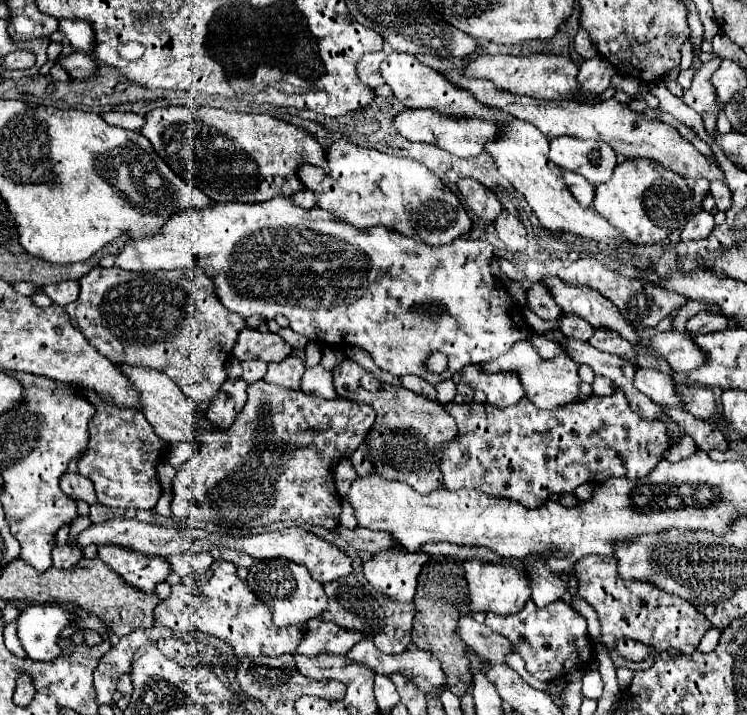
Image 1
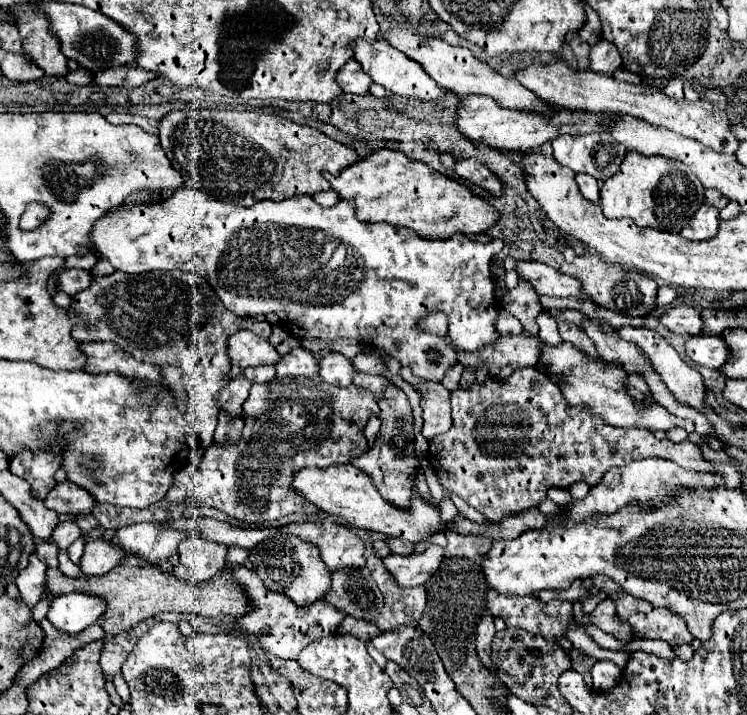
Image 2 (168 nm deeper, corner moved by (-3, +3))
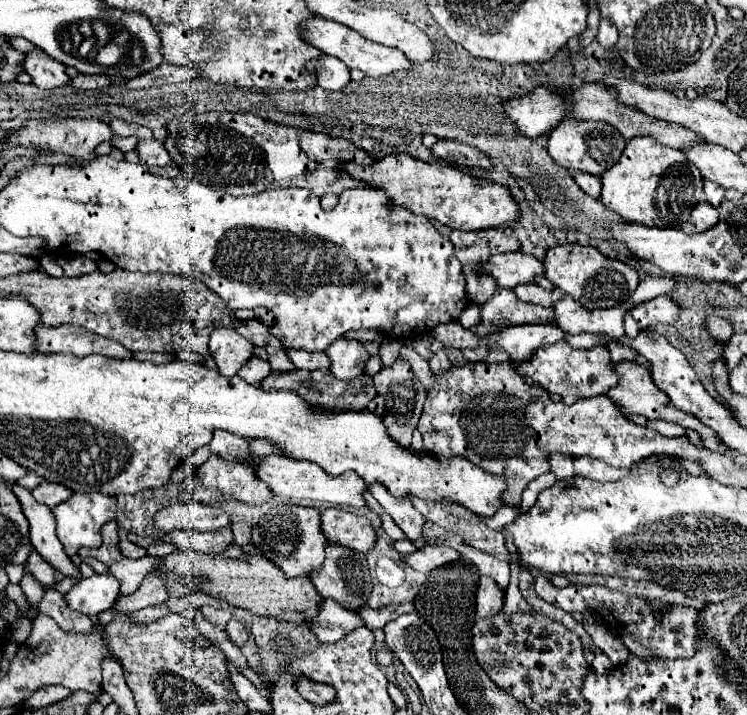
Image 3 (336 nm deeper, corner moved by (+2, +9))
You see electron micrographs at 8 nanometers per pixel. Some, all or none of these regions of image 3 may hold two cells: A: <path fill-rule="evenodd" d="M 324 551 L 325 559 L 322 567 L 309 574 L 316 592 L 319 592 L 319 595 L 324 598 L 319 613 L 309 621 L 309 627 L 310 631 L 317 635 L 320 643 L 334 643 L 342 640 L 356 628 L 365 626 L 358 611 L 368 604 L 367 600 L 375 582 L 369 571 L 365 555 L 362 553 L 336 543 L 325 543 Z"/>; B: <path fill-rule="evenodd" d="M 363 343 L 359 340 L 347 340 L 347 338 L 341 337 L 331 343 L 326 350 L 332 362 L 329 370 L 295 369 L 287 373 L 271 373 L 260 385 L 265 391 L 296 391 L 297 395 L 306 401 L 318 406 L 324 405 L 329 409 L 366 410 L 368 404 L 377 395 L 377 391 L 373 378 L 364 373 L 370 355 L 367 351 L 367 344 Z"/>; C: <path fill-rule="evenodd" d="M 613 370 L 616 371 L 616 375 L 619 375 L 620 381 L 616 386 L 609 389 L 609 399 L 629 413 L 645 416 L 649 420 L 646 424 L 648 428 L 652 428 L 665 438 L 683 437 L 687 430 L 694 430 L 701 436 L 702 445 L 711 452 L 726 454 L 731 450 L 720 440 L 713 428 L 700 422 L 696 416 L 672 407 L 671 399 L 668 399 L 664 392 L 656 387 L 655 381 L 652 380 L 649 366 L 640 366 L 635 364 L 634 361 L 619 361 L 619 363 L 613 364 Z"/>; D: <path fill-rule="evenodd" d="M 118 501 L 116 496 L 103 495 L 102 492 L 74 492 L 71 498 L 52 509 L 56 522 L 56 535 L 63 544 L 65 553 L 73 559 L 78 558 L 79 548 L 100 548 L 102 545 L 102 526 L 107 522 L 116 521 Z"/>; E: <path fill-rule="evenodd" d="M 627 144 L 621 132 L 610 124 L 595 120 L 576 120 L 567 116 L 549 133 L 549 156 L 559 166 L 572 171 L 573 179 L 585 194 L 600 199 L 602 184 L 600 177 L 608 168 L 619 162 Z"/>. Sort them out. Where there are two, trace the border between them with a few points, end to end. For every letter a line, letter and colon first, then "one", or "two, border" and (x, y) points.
A: two, border (324, 599), (335, 599), (344, 607), (357, 611)
B: two, border (328, 370), (341, 379), (350, 379), (360, 373), (364, 373)
C: two, border (649, 421), (654, 419), (672, 421), (680, 425), (685, 431)
D: one
E: two, border (573, 172), (580, 170), (599, 177)

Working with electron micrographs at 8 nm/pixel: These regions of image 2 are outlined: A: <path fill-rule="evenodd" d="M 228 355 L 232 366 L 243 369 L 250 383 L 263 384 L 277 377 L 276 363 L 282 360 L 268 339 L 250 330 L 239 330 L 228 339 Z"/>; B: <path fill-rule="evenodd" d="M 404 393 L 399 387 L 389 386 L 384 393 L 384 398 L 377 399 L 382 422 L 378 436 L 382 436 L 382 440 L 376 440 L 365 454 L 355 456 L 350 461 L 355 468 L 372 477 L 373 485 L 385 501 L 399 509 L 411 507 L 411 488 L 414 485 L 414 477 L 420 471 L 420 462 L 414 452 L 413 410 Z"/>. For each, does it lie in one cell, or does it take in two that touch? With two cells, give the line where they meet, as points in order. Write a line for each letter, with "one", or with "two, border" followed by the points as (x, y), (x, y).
A: two, border (274, 365), (260, 364), (243, 369)
B: one

